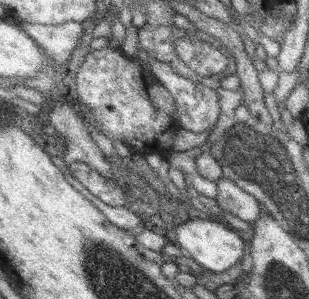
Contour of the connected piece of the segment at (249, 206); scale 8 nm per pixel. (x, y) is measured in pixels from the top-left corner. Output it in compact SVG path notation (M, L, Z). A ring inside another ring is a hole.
M221 176L215 181L215 184L217 195L214 199L219 209L247 223L254 222L260 216L257 199L241 190L231 180Z

